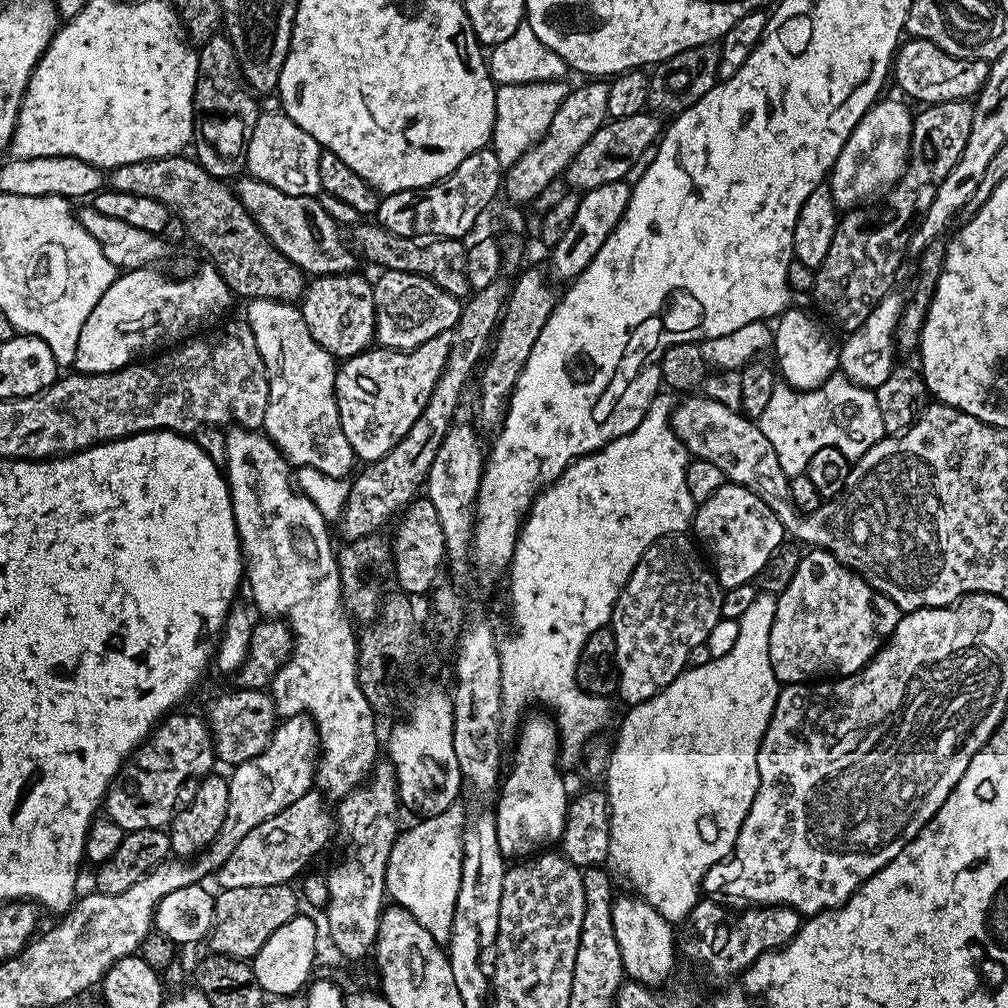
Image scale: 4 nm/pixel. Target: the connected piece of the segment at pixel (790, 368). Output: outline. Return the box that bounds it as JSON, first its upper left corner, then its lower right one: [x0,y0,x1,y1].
[774,307,839,392]

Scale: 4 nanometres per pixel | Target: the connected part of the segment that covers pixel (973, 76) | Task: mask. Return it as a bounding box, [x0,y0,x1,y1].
[894,38,990,105]

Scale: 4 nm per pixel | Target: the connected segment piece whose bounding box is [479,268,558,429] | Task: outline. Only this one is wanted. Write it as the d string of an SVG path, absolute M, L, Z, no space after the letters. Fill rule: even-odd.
M528 268L516 284L511 285L508 301L502 309L500 322L494 331L494 339L490 351L482 364L480 376L480 420L479 423L495 429L503 421L504 409L508 406L508 398L512 395L518 382L518 374L522 374L522 366L526 366L526 358L530 358L530 350L534 350L534 342L538 342L538 334L542 334L542 326L546 326L546 318L554 310L558 296L552 293L553 285L549 277L544 276L536 268Z

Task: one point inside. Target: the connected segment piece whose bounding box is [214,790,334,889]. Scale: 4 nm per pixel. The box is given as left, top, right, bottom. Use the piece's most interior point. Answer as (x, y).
(277, 852)

